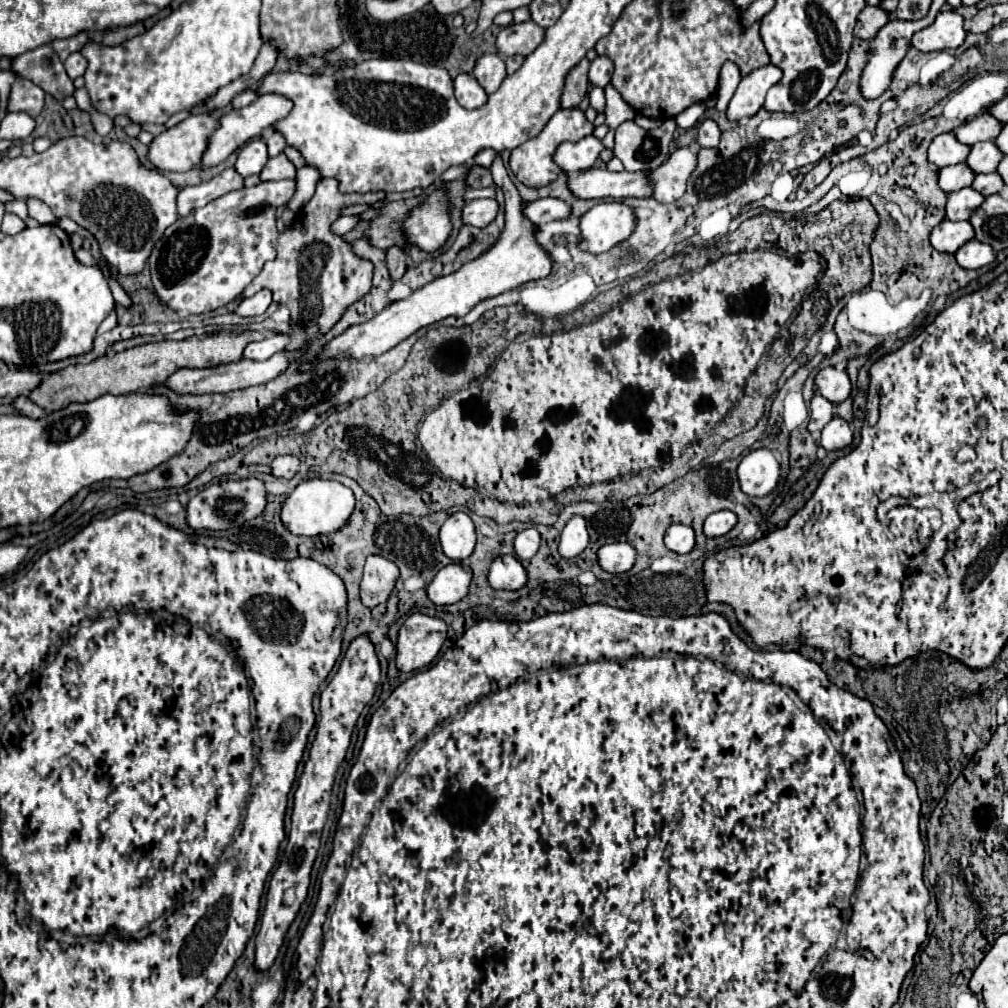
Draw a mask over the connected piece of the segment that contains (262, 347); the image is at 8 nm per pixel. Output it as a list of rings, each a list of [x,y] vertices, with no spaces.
[[[273,333],[273,335],[265,337],[265,339],[263,339],[263,341],[259,341],[259,343],[249,343],[249,345],[245,347],[243,357],[263,361],[263,359],[269,359],[271,355],[275,355],[275,353],[283,351],[287,345],[289,345],[289,335]]]

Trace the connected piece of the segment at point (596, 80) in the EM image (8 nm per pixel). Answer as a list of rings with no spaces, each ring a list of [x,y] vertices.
[[[597,57],[591,63],[591,69],[589,69],[589,81],[591,81],[591,85],[605,87],[605,85],[609,85],[611,75],[613,75],[613,61],[609,57]]]

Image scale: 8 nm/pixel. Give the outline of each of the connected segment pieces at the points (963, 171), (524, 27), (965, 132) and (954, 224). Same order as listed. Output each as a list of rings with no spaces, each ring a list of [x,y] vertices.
[[[967,163],[949,165],[949,167],[943,167],[939,171],[939,187],[945,193],[953,193],[953,191],[959,191],[959,189],[971,187],[973,179],[975,179],[975,173]]]
[[[533,21],[511,23],[499,31],[497,51],[503,57],[511,57],[511,55],[527,57],[543,41],[543,35],[545,35],[545,29]]]
[[[983,113],[967,123],[963,123],[961,127],[955,129],[957,141],[965,143],[965,145],[975,145],[979,141],[989,141],[995,139],[1003,129],[1003,123],[997,121],[991,113]]]
[[[943,219],[931,231],[931,245],[943,253],[955,253],[959,247],[963,247],[973,237],[975,237],[975,231],[969,221]]]

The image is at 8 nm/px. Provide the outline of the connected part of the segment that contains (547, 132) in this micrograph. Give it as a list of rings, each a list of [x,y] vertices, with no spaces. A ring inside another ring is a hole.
[[[579,107],[559,109],[537,137],[525,141],[523,145],[519,145],[519,147],[515,147],[515,149],[511,151],[509,167],[511,167],[513,175],[515,175],[523,185],[535,187],[535,189],[545,187],[545,185],[549,185],[551,181],[555,181],[555,179],[563,173],[561,167],[553,161],[553,153],[557,151],[557,147],[559,147],[561,143],[565,143],[565,141],[575,143],[575,141],[579,141],[579,139],[583,139],[583,137],[587,137],[587,135],[591,135],[591,133],[593,133],[593,123],[589,123],[589,121],[585,119],[585,113],[583,113]]]

